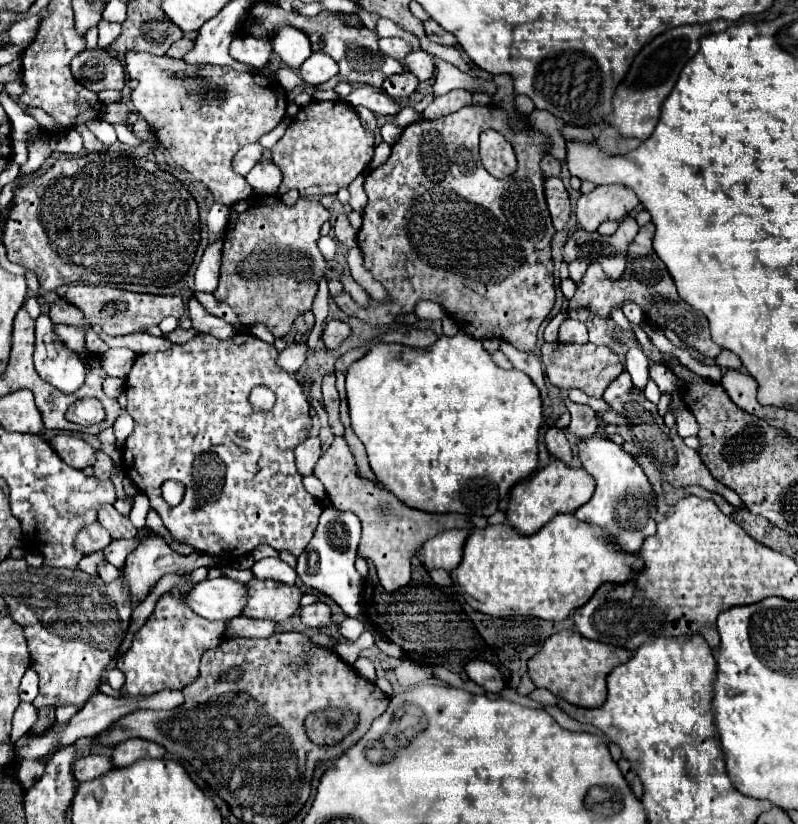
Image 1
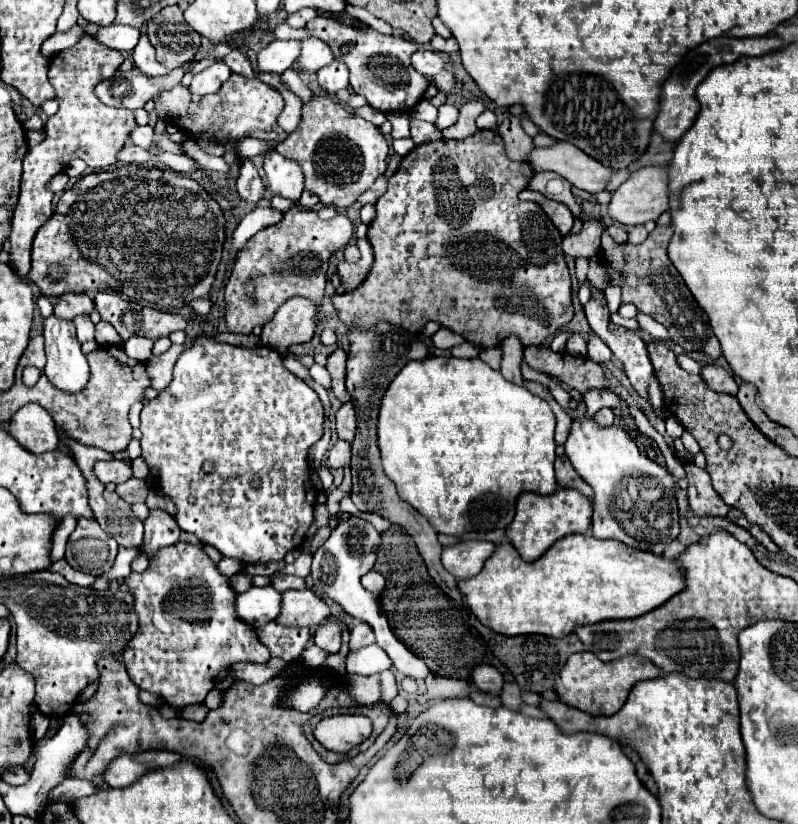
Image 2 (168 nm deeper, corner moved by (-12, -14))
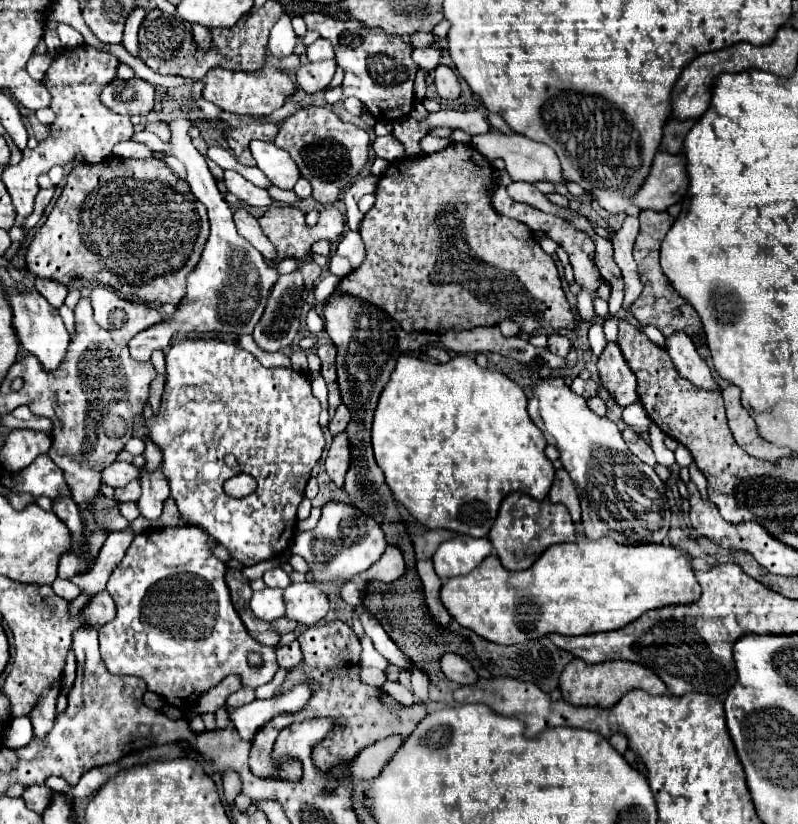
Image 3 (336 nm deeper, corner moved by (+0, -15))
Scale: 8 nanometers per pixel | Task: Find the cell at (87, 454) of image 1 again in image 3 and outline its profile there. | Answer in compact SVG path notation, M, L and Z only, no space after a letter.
M115 461L111 467L103 469L103 483L111 487L125 487L129 481L139 477L139 469L133 463Z

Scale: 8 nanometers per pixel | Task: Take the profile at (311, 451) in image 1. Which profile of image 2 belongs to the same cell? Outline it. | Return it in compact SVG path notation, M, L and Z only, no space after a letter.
M337 440L337 444L329 450L327 454L327 460L325 460L325 466L329 470L335 470L335 468L343 468L347 466L351 460L351 444L349 442L343 442L343 440Z

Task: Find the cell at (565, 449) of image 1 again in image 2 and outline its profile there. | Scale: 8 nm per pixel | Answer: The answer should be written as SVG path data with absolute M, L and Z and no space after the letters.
M563 454L555 460L555 474L557 474L557 482L561 488L575 488L579 492L583 492L585 496L593 498L593 490L591 486L575 472L573 464L569 462L569 458Z

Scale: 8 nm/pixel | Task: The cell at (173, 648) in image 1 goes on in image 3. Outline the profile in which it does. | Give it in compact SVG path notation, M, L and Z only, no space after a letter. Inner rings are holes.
M175 525L135 535L125 559L111 573L107 591L117 609L115 619L99 627L101 659L109 673L141 677L149 691L161 695L169 705L183 709L183 713L191 711L199 703L201 693L219 685L227 675L239 675L243 687L257 689L259 685L269 683L279 669L275 647L261 645L247 633L231 603L229 587L225 583L225 563L213 555L209 535L201 527ZM251 651L263 655L261 669L249 665L247 657Z

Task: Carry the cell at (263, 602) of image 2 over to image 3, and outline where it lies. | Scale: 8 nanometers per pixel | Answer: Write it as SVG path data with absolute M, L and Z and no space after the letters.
M281 589L255 591L251 599L253 613L263 621L275 621L285 615L285 599Z

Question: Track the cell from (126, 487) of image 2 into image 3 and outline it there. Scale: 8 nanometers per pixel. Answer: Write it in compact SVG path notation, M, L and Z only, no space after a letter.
M139 479L131 481L131 483L125 485L125 487L115 489L115 499L117 499L117 501L139 501L139 497L141 497Z

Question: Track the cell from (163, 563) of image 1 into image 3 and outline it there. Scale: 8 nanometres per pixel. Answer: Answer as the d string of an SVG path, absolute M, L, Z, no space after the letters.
M161 467L151 471L151 473L143 473L139 477L141 481L141 489L143 489L143 495L139 499L139 509L141 509L141 515L145 519L149 519L151 523L155 523L159 517L161 517L161 511L163 511L163 503L167 501L169 497L169 483L167 483L167 477L163 475Z

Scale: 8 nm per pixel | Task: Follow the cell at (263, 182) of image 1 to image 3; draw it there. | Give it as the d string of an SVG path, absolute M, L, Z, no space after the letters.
M253 141L251 143L251 153L257 161L257 167L269 177L269 181L275 187L281 189L293 189L297 183L299 169L297 163L291 159L291 155L277 147L275 143L263 143L263 141Z

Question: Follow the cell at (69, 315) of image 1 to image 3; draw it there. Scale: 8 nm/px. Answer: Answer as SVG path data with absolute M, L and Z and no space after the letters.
M35 279L35 289L57 309L67 297L67 287L61 283L53 283L53 279Z

